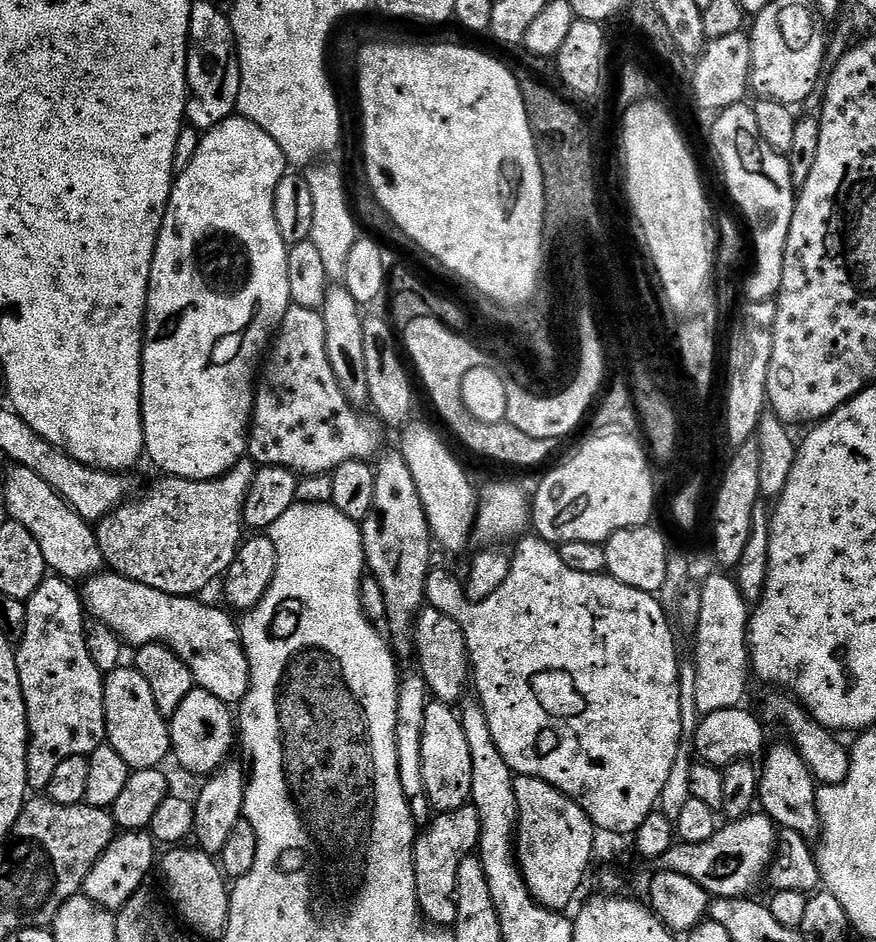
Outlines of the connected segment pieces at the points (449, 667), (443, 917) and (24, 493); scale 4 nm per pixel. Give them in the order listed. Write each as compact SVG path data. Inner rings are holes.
M431 606L425 607L418 615L418 624L414 626L414 645L418 650L418 660L422 676L436 694L439 690L444 693L438 696L439 703L455 706L464 696L464 684L470 680L470 665L468 663L468 647L465 644L465 634L461 621L456 621L453 615Z
M471 806L433 815L431 823L423 829L415 841L413 864L416 879L416 906L420 910L421 917L429 925L451 926L455 924L456 902L454 897L458 866L467 856L471 856L477 851L479 843L480 812Z
M11 465L4 476L4 504L14 524L24 527L39 544L45 565L64 579L87 579L104 566L95 529L29 467Z

